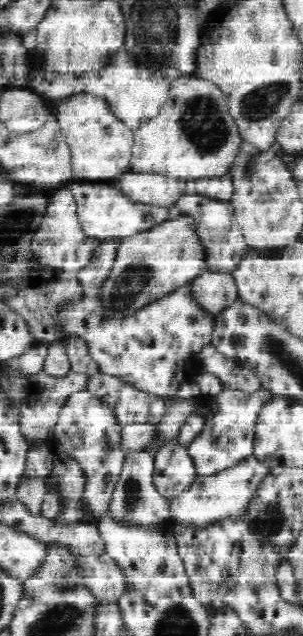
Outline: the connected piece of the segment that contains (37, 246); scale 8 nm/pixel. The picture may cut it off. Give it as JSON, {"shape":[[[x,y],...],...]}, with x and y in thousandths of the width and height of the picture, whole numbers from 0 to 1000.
{"shape":[[[201,297],[175,303],[172,313],[158,338],[145,344],[149,354],[135,354],[135,360],[116,366],[102,379],[102,395],[122,404],[122,410],[149,417],[195,420],[215,426],[261,426],[267,420],[290,417],[310,392],[327,387],[333,377],[287,373],[274,363],[261,351],[244,310],[228,297]]]}

